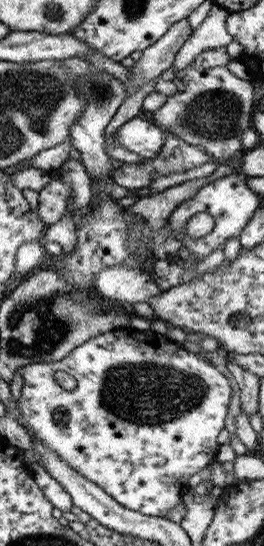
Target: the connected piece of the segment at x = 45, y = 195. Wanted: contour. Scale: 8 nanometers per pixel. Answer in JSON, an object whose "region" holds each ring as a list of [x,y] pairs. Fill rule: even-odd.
{"region":[[[57,172],[50,174],[52,179],[44,188],[38,191],[37,214],[46,226],[56,223],[66,209],[66,201],[70,195],[69,186],[62,184]]]}

